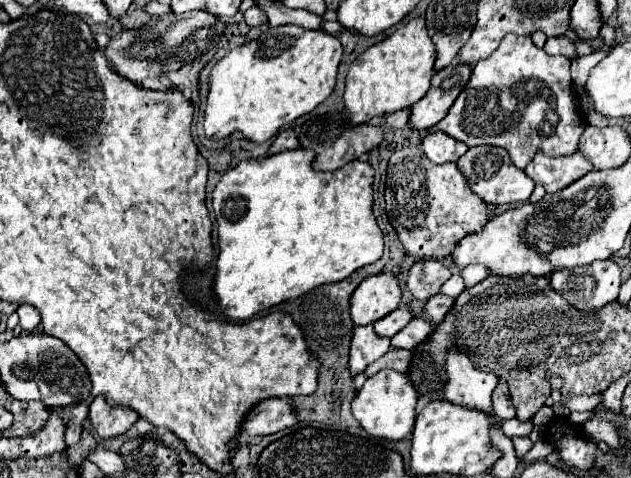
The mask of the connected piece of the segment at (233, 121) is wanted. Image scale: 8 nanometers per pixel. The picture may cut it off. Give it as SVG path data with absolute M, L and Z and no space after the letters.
M297 25L271 27L265 33L261 33L259 39L231 49L221 61L213 65L211 75L209 75L209 95L207 95L205 123L203 123L205 135L217 141L239 131L243 133L243 137L255 143L265 143L281 127L313 111L319 103L323 103L331 95L335 87L335 77L337 77L337 67L341 63L341 55L343 55L343 47L333 35L321 29L311 31Z

